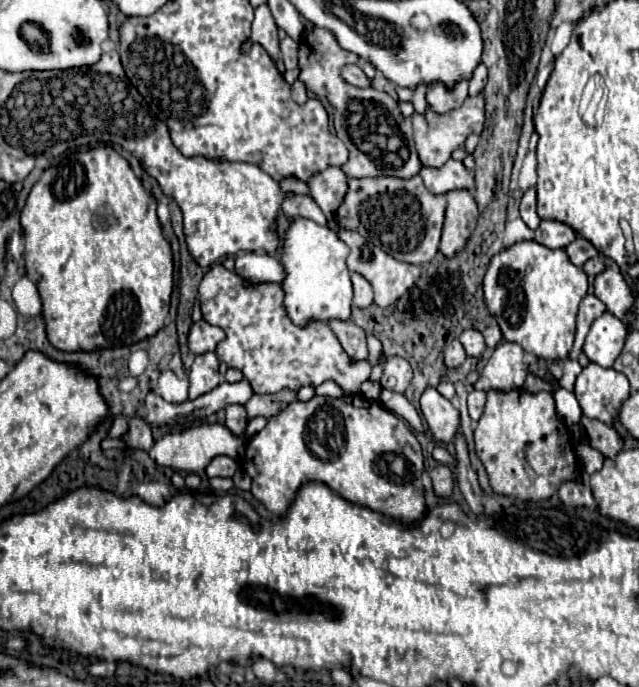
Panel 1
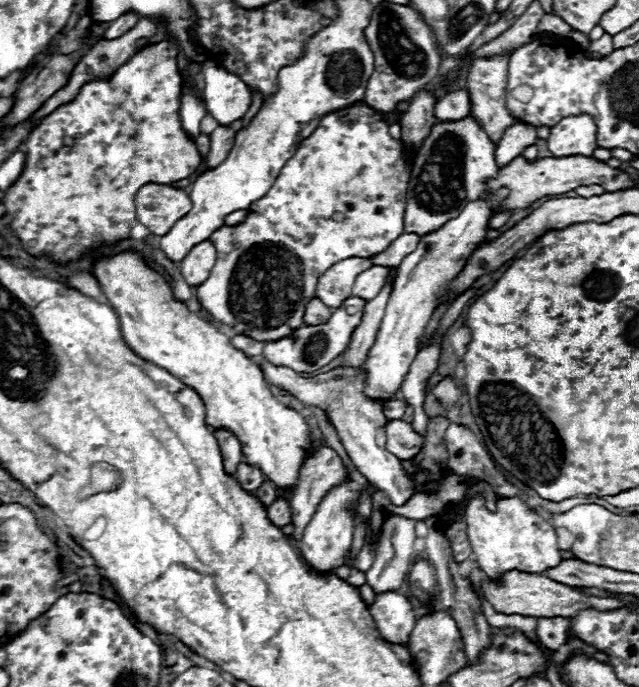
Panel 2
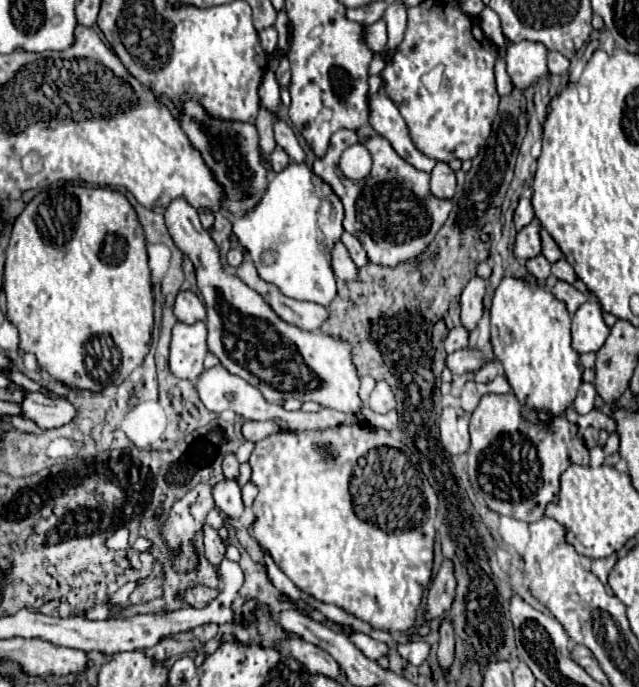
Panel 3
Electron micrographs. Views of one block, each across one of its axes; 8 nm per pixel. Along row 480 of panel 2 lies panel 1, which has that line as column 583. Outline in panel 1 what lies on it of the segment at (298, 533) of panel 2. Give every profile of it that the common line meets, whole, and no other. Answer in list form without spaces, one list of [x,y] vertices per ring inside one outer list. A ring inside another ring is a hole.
[[[588,294],[582,302],[580,302],[580,310],[578,310],[578,320],[576,320],[576,340],[574,340],[574,348],[570,352],[570,358],[578,356],[578,352],[582,350],[582,344],[584,344],[584,338],[590,330],[590,324],[602,316],[606,312],[604,304],[594,296],[594,294]]]

